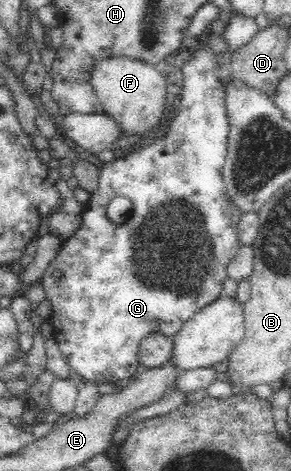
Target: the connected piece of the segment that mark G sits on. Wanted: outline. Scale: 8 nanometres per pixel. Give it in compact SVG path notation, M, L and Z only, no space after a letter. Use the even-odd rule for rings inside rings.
M206 41L193 52L191 56L182 64L180 71L182 74L180 99L175 115L168 123L165 134L154 137L144 148L126 154L124 157L114 159L108 164L100 167L97 189L91 193L91 197L85 205L81 226L69 238L64 240L63 247L47 267L45 274L40 278L46 294L46 300L51 305L51 317L49 322L53 324L53 337L57 341L59 348L65 356L65 360L71 370L75 370L79 376L90 380L90 382L120 383L128 381L140 371L141 366L138 362L138 346L145 337L152 332L157 331L167 337L171 337L181 330L185 322L207 307L211 302L217 301L221 296L221 284L225 278L228 278L228 264L235 258L239 252L240 241L238 240L238 222L242 218L241 210L234 206L234 203L227 195L222 171L225 164L226 154L228 153L228 132L230 129L228 116L226 113L226 84L228 78L223 69L225 61L222 54L217 54ZM115 197L127 197L132 203L133 208L130 211L130 217L122 224L116 224L105 216L109 202ZM55 272L61 273L59 278L55 278Z

